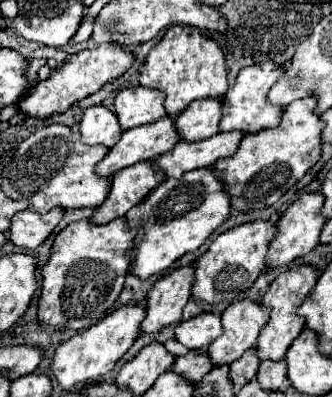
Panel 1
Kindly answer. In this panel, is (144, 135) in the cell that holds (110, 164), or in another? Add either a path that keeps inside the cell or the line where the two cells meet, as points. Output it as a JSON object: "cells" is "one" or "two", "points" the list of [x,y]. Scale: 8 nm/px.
{"cells":"one","points":[[118,161]]}

